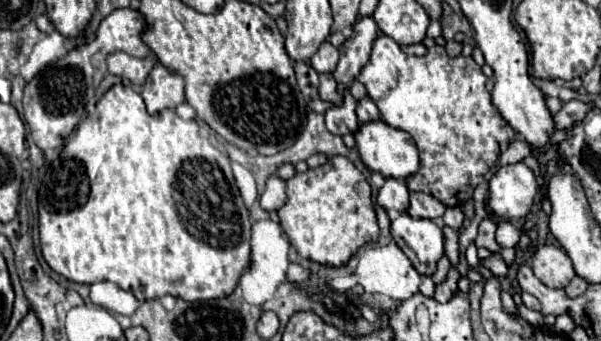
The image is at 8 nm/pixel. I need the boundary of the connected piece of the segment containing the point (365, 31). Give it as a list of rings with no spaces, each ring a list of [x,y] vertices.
[[[364,17],[354,25],[354,35],[340,47],[340,61],[332,71],[334,79],[338,79],[338,91],[346,93],[360,69],[368,63],[376,35],[378,25],[372,17]]]

